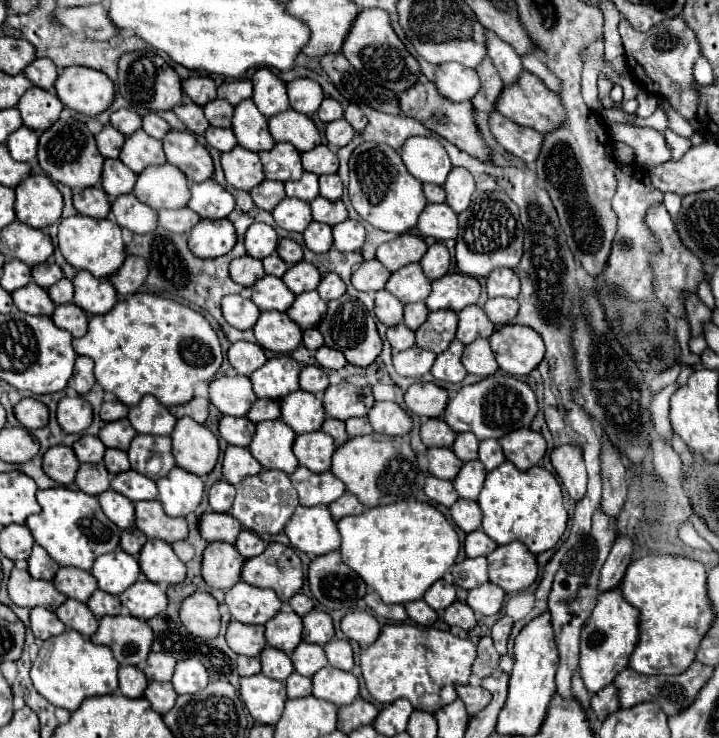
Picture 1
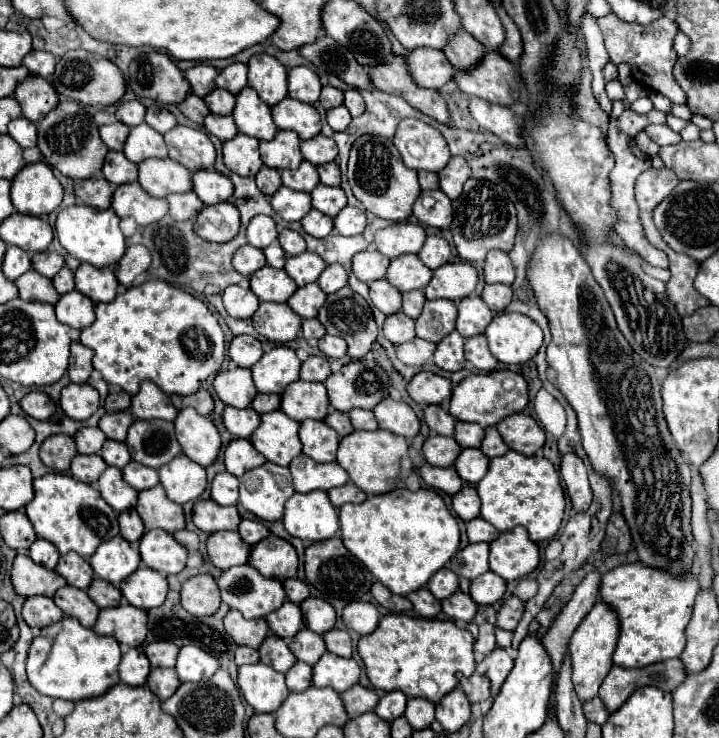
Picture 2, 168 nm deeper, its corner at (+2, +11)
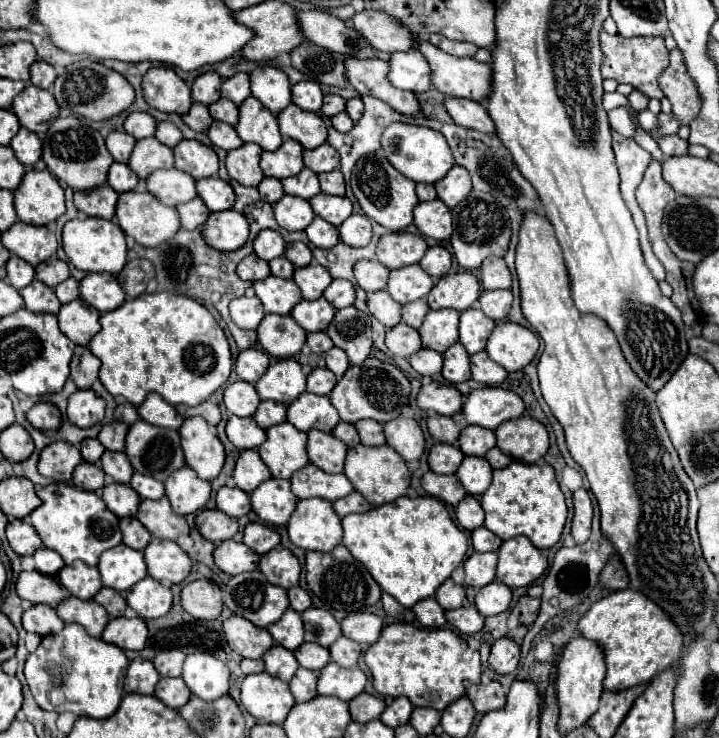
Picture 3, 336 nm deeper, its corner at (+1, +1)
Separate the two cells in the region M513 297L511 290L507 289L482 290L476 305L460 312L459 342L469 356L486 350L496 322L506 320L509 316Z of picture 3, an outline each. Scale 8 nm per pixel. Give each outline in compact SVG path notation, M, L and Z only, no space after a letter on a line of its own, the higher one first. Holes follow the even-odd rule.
M507 289L482 290L476 304L487 317L500 322L509 316L513 297Z
M477 304L460 312L459 342L469 352L469 356L486 350L487 341L495 326L496 322L487 317Z

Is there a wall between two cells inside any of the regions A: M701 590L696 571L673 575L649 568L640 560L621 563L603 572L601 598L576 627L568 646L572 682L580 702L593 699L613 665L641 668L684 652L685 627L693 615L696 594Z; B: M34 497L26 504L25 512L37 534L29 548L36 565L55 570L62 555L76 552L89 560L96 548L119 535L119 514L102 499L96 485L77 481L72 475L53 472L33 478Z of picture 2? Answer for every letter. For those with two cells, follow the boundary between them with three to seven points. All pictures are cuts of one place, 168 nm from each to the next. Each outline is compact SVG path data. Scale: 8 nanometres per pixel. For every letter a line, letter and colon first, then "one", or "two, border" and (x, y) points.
A: two, border (600, 600), (606, 602), (616, 612), (619, 619), (619, 636), (611, 657), (615, 664)
B: two, border (37, 538), (41, 537), (47, 540), (61, 555)

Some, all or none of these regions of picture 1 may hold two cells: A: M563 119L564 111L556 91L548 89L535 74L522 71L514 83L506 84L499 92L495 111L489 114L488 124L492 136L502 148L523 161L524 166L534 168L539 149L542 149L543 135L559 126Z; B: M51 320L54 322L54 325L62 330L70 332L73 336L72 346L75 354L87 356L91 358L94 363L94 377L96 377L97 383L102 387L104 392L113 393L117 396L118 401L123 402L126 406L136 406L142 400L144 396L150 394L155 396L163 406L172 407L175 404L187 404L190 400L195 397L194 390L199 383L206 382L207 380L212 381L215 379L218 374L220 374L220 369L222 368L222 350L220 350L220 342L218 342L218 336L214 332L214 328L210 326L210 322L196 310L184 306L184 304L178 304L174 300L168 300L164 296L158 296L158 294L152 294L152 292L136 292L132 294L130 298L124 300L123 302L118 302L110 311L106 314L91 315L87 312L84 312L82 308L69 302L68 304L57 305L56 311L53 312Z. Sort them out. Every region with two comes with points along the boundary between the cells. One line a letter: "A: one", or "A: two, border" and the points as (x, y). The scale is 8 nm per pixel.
A: two, border (494, 111), (519, 125), (531, 127), (543, 134)
B: two, border (90, 316), (85, 334), (73, 339)

